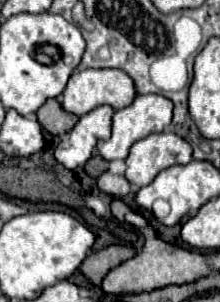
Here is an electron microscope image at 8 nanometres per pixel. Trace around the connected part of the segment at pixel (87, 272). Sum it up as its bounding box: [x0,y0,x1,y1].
[79,244,135,286]

